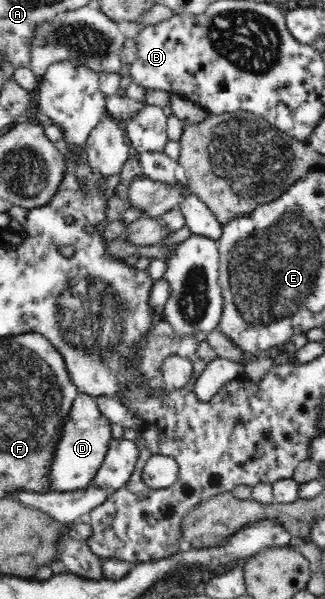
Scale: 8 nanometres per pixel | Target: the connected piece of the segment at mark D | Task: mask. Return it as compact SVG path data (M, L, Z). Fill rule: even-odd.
M79 391L72 402L66 423L62 427L62 435L52 453L52 462L49 463L46 475L48 480L46 490L48 492L86 490L96 477L96 470L104 461L112 439L110 423L98 409L98 398Z

